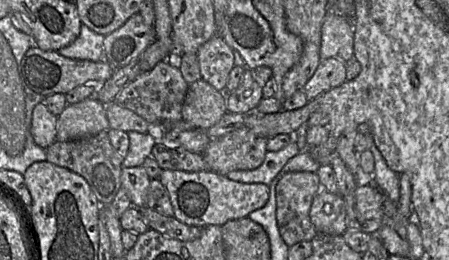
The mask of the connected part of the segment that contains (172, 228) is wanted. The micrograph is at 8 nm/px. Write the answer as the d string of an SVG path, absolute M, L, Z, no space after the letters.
M149 207L140 208L140 213L151 230L180 241L192 241L199 238L203 228L182 223L174 216L166 216Z

